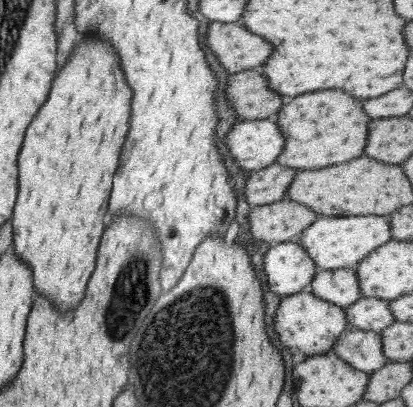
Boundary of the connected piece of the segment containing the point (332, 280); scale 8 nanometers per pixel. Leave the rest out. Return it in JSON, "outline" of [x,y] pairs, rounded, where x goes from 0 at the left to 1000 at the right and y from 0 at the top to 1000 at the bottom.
{"outline":[[[857,658],[770,663],[743,713],[770,732],[831,757],[879,730]]]}

